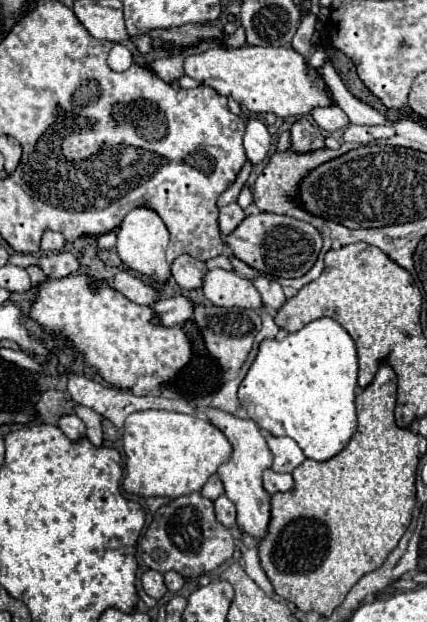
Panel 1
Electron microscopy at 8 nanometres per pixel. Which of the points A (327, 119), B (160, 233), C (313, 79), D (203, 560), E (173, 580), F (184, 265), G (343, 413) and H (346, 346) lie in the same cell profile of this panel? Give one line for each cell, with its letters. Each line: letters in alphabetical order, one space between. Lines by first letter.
A
B
C
D
E
F
G H

